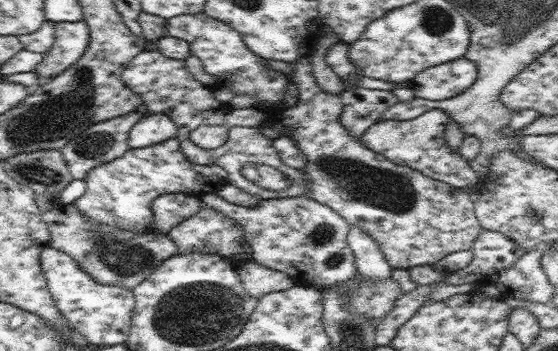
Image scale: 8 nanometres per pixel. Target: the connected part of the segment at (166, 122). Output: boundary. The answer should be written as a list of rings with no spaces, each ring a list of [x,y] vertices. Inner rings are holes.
[[[150,113],[134,124],[129,133],[128,145],[134,149],[148,147],[171,137],[178,137],[178,127],[172,119],[164,114]]]

